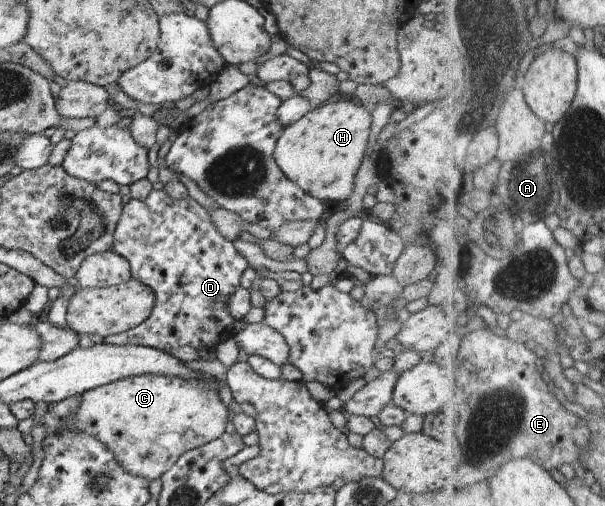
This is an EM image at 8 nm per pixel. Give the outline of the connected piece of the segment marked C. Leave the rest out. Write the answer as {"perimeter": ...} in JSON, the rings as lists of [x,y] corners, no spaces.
{"perimeter":[[[144,374],[123,377],[82,393],[75,416],[71,414],[61,430],[70,425],[71,430],[97,438],[113,452],[123,470],[152,482],[182,454],[225,433],[230,416],[217,390],[205,380]]]}

